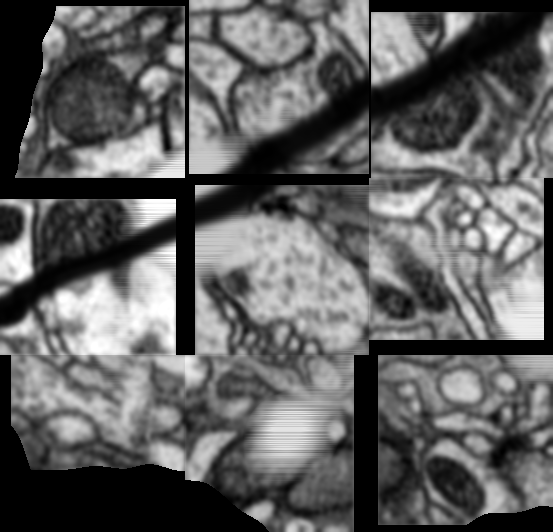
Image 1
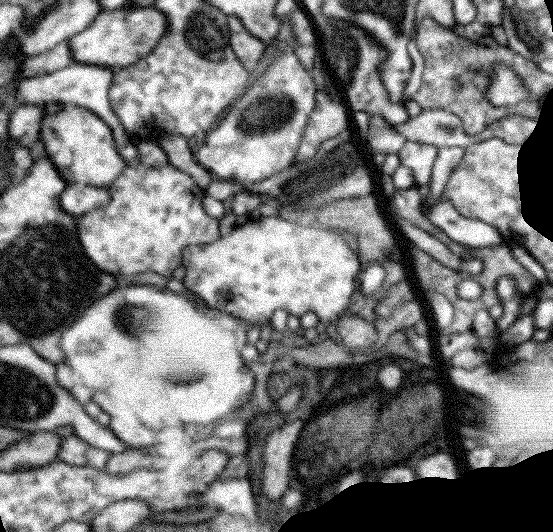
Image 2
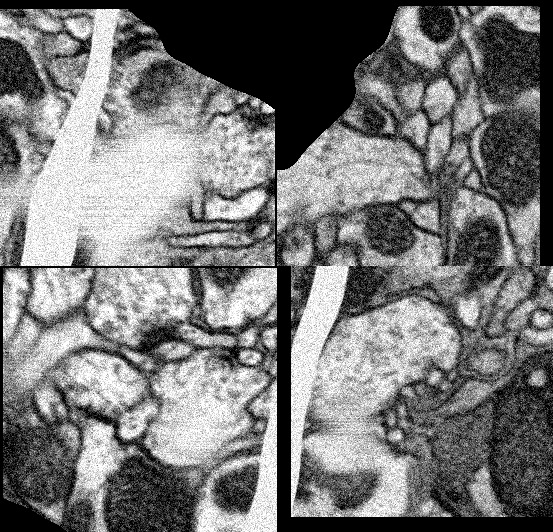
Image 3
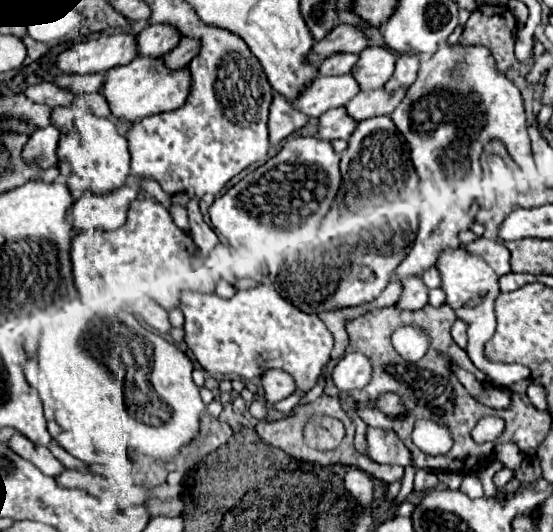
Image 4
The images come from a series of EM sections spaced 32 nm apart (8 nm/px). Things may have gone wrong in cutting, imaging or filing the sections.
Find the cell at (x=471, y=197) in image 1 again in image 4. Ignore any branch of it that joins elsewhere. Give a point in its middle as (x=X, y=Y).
(x=459, y=102)

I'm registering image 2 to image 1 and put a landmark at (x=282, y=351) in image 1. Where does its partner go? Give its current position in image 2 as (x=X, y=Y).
(x=285, y=334)

